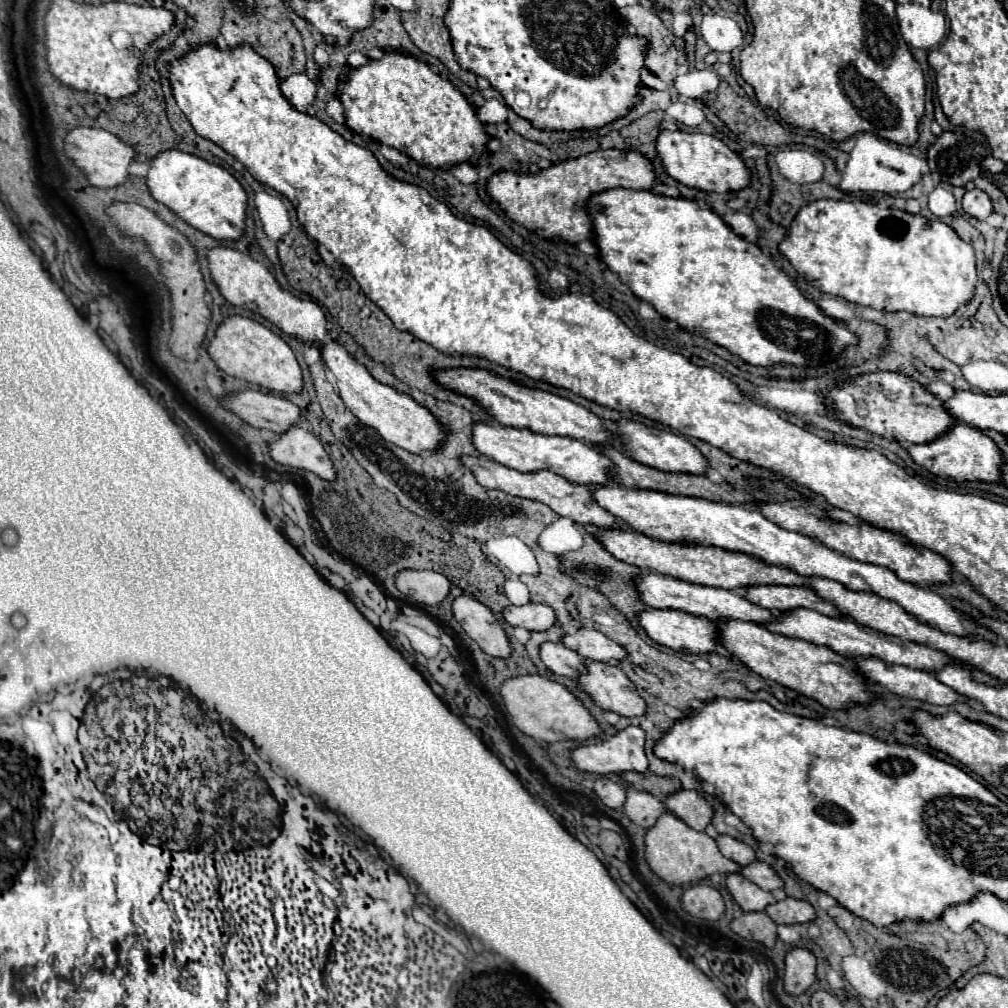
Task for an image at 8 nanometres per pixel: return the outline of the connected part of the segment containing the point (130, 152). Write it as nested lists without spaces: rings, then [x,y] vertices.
[[[101,128],[71,130],[65,138],[65,152],[85,172],[87,180],[97,188],[115,188],[125,184],[129,178],[129,164],[137,158],[137,152],[129,144],[121,142],[117,136]]]

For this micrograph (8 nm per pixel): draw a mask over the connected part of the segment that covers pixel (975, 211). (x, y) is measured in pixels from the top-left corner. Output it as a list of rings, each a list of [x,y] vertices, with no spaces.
[[[973,188],[973,190],[965,192],[965,196],[963,196],[963,210],[965,210],[965,214],[969,214],[973,218],[985,220],[993,212],[993,202],[991,202],[989,194],[985,194],[979,188]]]

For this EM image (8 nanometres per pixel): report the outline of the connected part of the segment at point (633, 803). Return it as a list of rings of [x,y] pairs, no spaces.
[[[629,790],[627,792],[627,802],[623,812],[639,826],[651,828],[661,814],[667,812],[667,806],[661,798],[653,796],[651,792],[641,792],[641,790]]]

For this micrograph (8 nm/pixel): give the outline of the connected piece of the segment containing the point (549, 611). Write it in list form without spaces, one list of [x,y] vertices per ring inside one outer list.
[[[533,602],[525,604],[525,606],[509,606],[509,608],[505,608],[503,618],[511,626],[521,626],[521,628],[527,628],[531,632],[549,630],[557,622],[553,608],[549,608],[545,604],[533,604]]]

